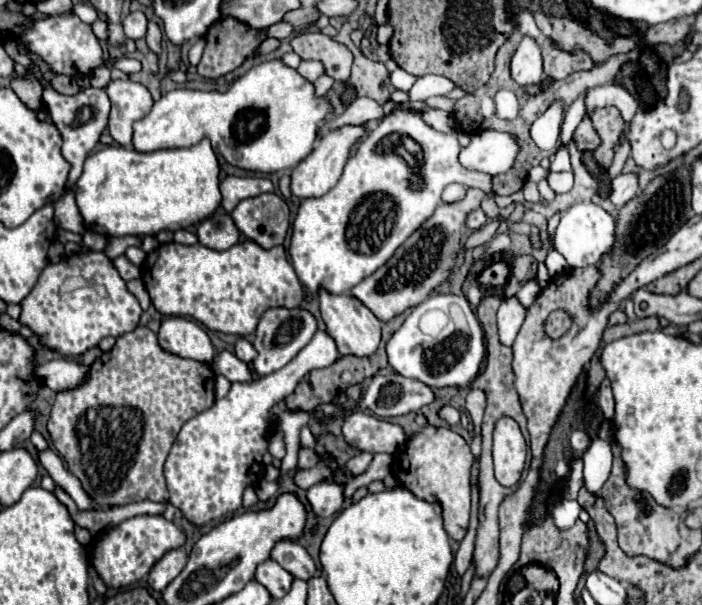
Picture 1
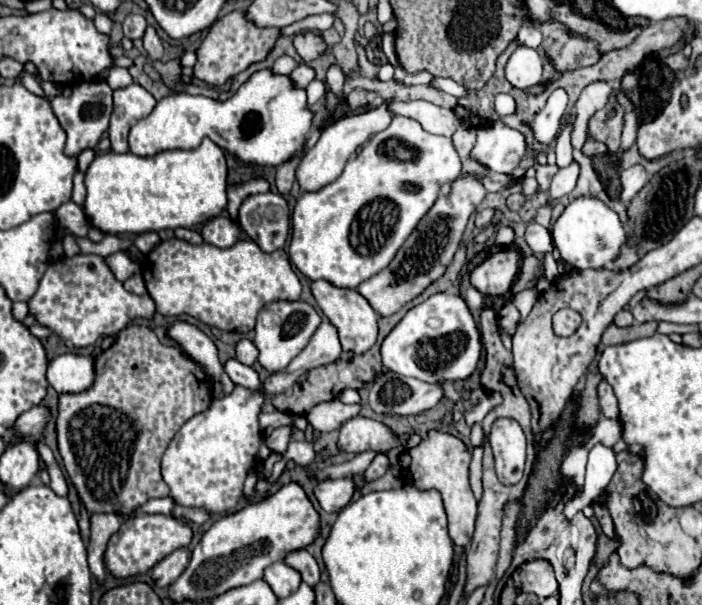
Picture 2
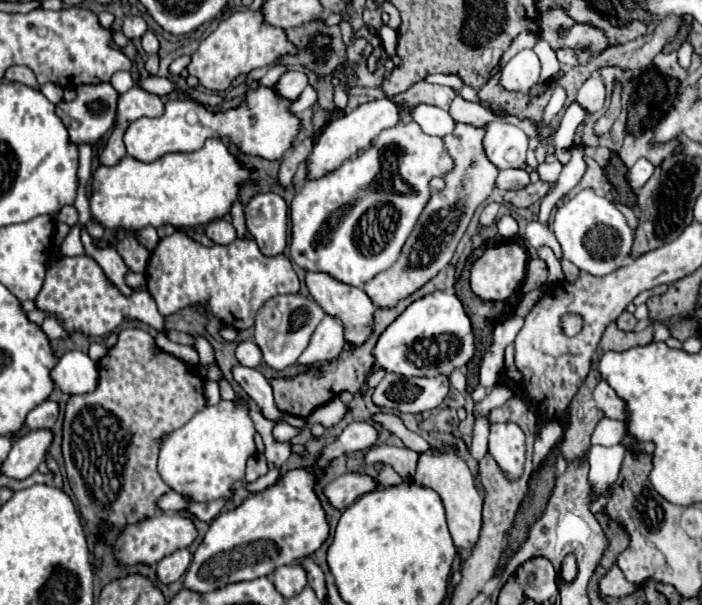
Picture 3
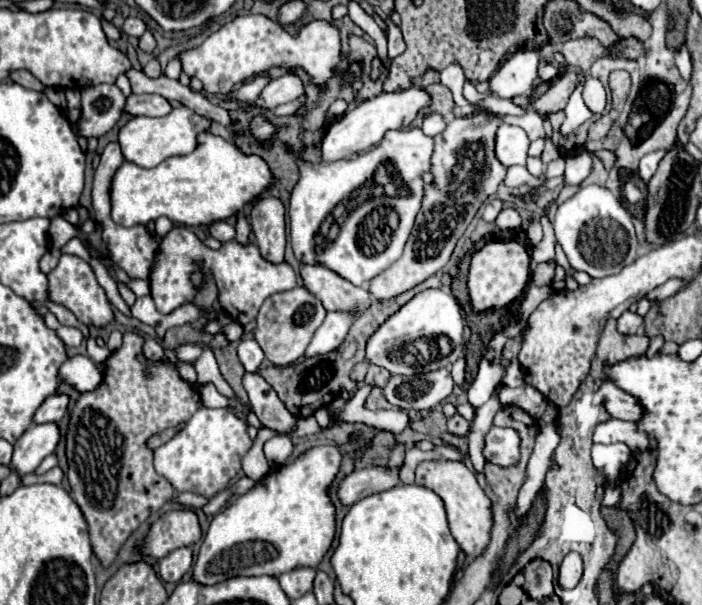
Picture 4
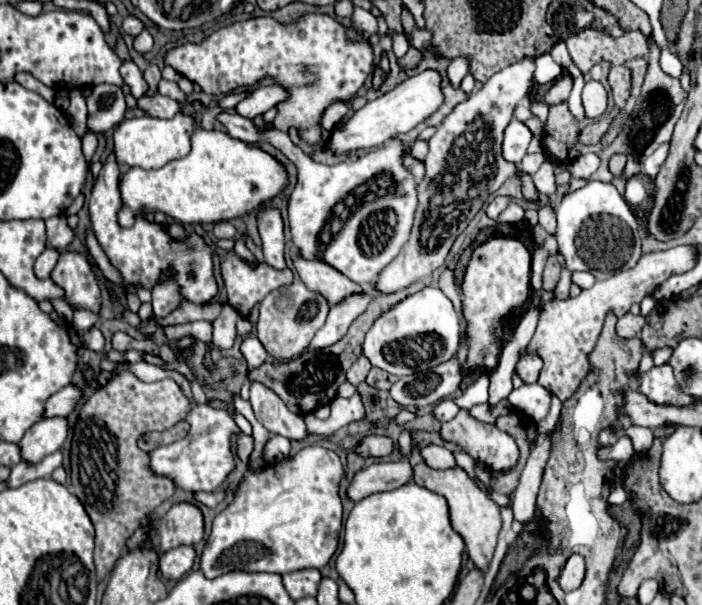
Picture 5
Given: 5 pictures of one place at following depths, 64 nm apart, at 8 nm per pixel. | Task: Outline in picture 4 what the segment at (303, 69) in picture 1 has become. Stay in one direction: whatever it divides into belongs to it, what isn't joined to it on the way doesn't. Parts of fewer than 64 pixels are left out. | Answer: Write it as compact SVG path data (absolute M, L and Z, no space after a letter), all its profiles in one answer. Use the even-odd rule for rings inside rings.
M286 74L286 76L280 76L280 78L272 80L272 82L262 90L262 94L260 94L258 100L256 100L256 106L258 106L258 108L274 110L274 108L280 106L280 104L286 104L286 102L296 100L302 92L304 92L302 78L300 78L298 74Z

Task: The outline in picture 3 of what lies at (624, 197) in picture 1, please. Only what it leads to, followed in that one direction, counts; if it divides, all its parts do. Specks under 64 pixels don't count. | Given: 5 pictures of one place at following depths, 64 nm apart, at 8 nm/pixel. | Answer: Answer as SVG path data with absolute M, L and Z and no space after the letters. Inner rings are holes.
M640 158L640 160L626 172L626 180L628 180L628 184L630 184L630 190L632 190L632 192L638 192L638 190L646 184L646 180L652 176L652 172L654 172L652 164L650 164L648 160Z

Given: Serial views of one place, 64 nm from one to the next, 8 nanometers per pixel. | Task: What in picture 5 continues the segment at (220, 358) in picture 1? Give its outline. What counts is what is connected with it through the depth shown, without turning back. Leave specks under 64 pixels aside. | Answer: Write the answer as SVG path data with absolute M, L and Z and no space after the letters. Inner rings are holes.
M250 382L250 404L254 408L256 420L264 424L272 434L280 434L290 440L306 438L302 416L290 412L270 388L264 388L264 384Z

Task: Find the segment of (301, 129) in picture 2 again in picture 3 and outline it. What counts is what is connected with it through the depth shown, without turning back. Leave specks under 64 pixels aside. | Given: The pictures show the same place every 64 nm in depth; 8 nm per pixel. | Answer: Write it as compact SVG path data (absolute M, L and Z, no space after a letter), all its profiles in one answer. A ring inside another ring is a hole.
M258 86L246 90L244 100L230 110L210 112L204 104L190 98L174 98L164 104L164 114L156 118L140 118L132 122L124 134L128 156L154 162L168 152L194 152L200 150L206 138L236 144L244 154L260 156L266 160L280 160L294 144L300 132L300 118L290 110L292 100L276 94L274 86Z

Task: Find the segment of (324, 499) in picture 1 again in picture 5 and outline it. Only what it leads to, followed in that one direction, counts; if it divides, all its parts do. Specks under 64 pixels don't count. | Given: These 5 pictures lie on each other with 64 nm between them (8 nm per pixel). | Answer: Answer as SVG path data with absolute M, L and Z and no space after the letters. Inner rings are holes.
M408 460L378 462L378 464L372 464L372 466L356 472L354 478L350 480L346 494L352 502L360 502L362 498L366 498L370 494L396 490L396 488L404 486L408 480L412 480L412 468L410 468Z

